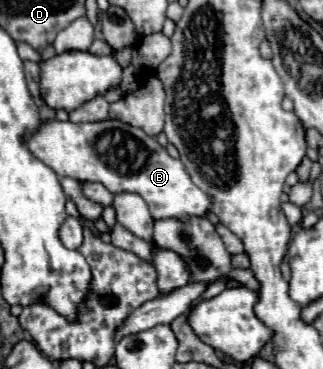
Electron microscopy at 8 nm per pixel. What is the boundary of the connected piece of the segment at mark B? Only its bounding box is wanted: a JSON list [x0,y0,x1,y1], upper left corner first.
[28,120,212,220]

